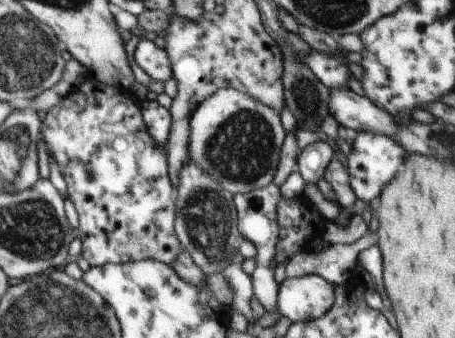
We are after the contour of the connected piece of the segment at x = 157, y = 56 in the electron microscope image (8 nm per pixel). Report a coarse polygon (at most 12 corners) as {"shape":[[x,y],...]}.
{"shape":[[142,38],[135,62],[154,80],[172,75],[169,55]]}

